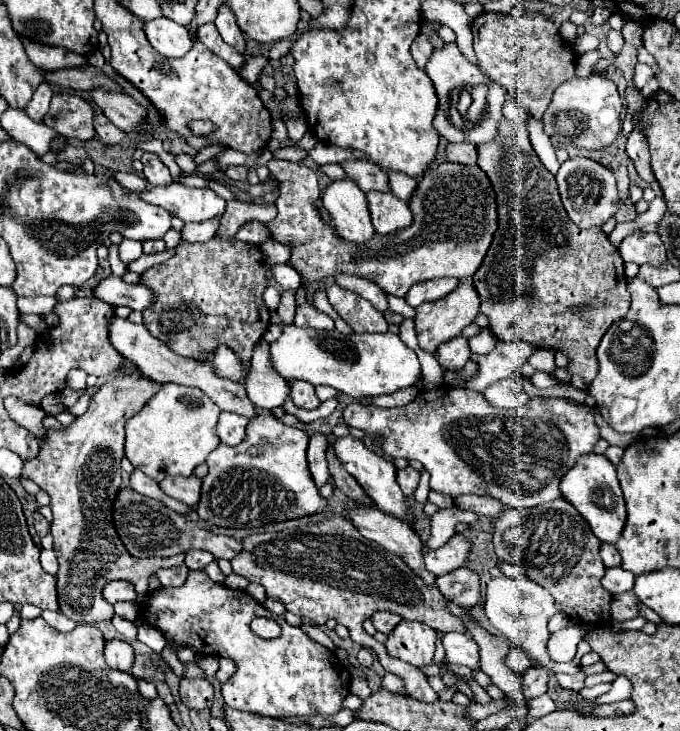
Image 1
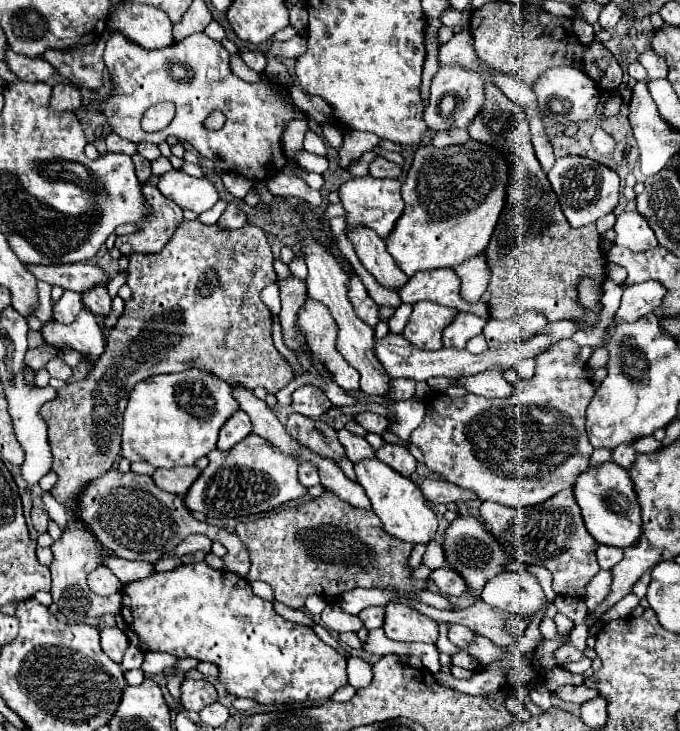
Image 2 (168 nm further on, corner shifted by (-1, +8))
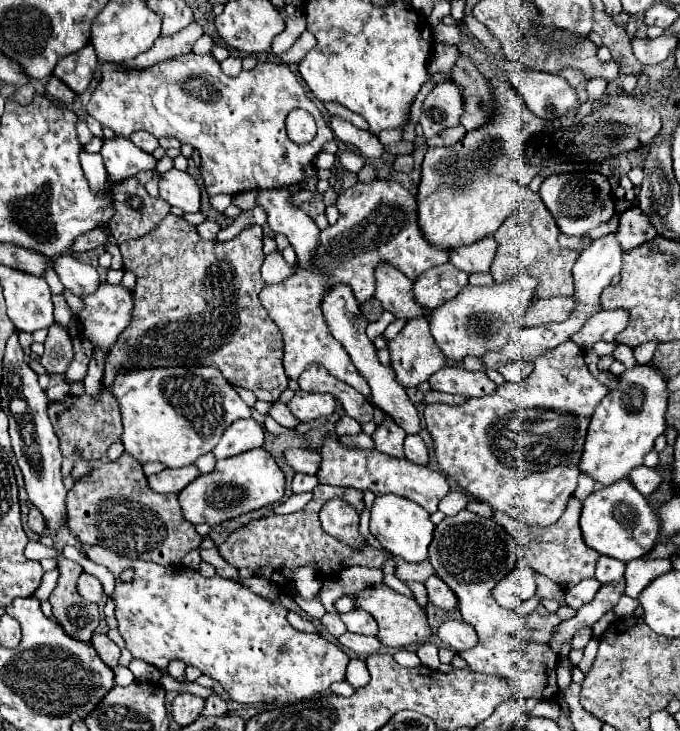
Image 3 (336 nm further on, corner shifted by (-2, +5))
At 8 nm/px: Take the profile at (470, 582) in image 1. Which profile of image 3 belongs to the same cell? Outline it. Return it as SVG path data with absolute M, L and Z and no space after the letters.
M431 577L427 583L427 595L429 595L429 601L439 607L439 609L455 609L457 607L457 597L451 593L451 589L447 589L447 585L443 585L443 581L439 581L439 577Z

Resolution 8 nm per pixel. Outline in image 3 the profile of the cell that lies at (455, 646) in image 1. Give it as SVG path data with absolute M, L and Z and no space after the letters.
M445 621L439 627L437 637L457 653L461 653L461 651L465 651L477 643L475 629L465 621Z

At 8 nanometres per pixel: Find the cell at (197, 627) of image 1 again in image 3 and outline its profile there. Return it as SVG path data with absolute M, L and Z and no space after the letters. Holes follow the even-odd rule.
M85 547L85 553L87 553L87 557L89 557L91 561L105 565L105 567L115 575L117 587L115 587L113 599L115 599L115 615L117 615L117 621L119 621L119 633L123 635L125 645L127 645L127 649L131 651L131 655L133 655L135 659L143 659L143 661L155 665L155 667L161 669L161 671L163 671L163 669L169 665L169 661L173 661L173 659L179 659L179 661L183 661L185 665L195 665L197 669L203 671L203 675L207 675L207 677L211 677L211 679L219 681L221 687L231 695L231 699L233 699L233 701L239 701L239 703L295 703L295 701L309 699L309 697L315 697L315 695L319 695L319 693L325 693L325 691L331 687L331 683L345 681L345 667L347 667L347 663L349 663L347 653L343 653L337 645L329 643L329 641L327 641L325 637L321 637L319 633L313 633L313 635L311 635L311 633L301 633L301 631L293 629L293 627L289 625L289 621L285 619L285 615L287 615L287 609L285 609L285 607L275 605L275 603L269 603L267 599L263 599L263 597L251 593L249 587L245 587L245 585L239 583L239 581L223 579L223 577L219 577L219 575L215 575L215 577L211 577L211 579L205 579L199 571L187 569L187 567L183 567L183 565L163 567L163 565L155 565L155 563L147 563L147 561L131 561L131 559L121 557L121 555L117 555L117 553L109 553L109 551L103 549L103 547ZM125 569L133 569L133 571L135 571L135 575L133 575L131 581L123 581L123 579L121 579L121 573L123 573Z

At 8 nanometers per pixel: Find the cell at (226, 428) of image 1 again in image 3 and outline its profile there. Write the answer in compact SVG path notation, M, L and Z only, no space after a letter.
M241 419L225 429L223 437L213 449L213 455L215 459L227 459L261 445L263 445L263 427L255 419Z

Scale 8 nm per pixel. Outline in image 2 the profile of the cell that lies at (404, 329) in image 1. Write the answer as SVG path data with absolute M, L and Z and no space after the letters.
M400 304L400 306L398 306L398 310L394 312L394 316L388 320L390 332L394 332L394 334L400 334L400 332L404 330L404 326L406 326L406 320L408 320L410 312L412 312L412 306Z

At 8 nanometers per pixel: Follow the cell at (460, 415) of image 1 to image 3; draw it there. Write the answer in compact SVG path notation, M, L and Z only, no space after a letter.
M567 341L539 357L533 373L521 383L505 383L497 387L493 395L467 399L459 407L425 407L425 427L431 433L439 469L455 479L465 493L487 503L493 511L503 511L527 525L551 525L561 517L567 499L577 487L579 457L593 415L591 409L595 409L607 393L609 389L591 377L583 349Z

